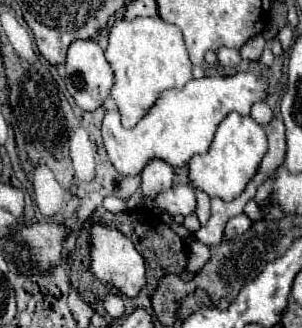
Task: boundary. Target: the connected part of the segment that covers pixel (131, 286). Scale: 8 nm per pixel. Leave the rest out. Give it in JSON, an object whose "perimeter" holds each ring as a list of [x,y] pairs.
{"perimeter":[[[95,221],[89,225],[89,245],[91,245],[91,265],[89,265],[91,275],[95,275],[101,283],[113,285],[123,295],[135,297],[139,289],[145,285],[145,263],[139,251],[135,249],[133,241],[119,229]]]}

